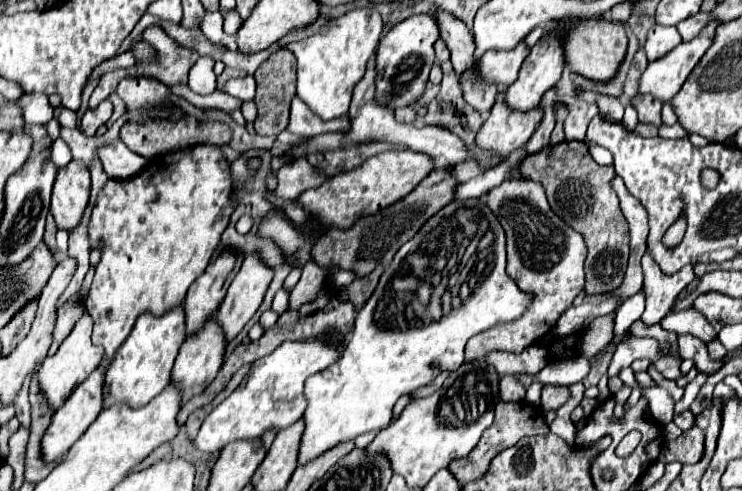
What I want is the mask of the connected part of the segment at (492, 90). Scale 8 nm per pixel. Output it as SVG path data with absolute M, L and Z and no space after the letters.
M464 82L462 84L462 90L464 90L464 100L478 112L488 112L492 106L494 106L494 100L496 100L496 86L490 84L490 86L484 86L484 84L470 84L470 82Z

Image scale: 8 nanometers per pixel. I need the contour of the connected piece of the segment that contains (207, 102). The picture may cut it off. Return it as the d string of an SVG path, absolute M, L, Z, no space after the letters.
M176 85L171 88L171 92L174 95L184 97L190 103L201 108L220 108L226 112L231 112L241 108L242 105L241 100L217 90L209 95L199 95L190 90L188 85Z

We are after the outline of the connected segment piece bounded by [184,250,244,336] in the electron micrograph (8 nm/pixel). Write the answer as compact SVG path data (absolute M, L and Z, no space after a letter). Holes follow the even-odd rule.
M218 250L214 254L204 274L190 286L186 294L186 300L184 300L186 336L196 334L206 324L206 320L218 310L243 260L242 254L239 254L236 260L236 252L232 250ZM234 262L236 262L235 266ZM230 270L232 270L231 273Z

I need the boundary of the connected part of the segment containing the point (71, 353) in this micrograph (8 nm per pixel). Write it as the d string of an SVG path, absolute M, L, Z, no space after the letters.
M84 314L76 322L70 336L62 342L58 352L54 356L46 356L40 362L40 366L38 366L38 382L40 382L40 388L42 388L42 396L44 396L44 400L46 400L46 404L48 404L48 408L52 412L56 412L66 402L66 398L72 394L72 390L100 366L100 362L104 358L104 352L102 352L100 346L92 344L90 336L92 336L92 320L90 320L88 314Z

